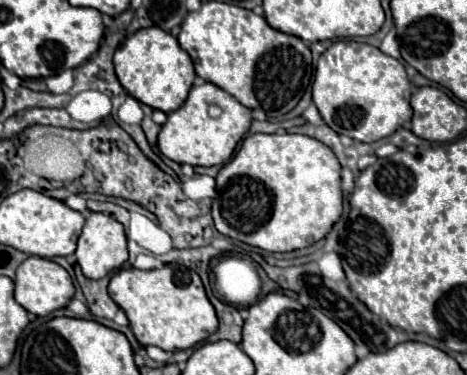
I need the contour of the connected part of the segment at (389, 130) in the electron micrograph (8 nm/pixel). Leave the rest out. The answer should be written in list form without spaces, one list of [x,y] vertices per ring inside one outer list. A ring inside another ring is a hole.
[[[336,41],[318,59],[312,83],[312,101],[324,123],[338,135],[344,135],[344,125],[346,135],[362,143],[374,143],[392,135],[412,117],[410,95],[412,85],[404,65],[372,45],[358,41]]]

